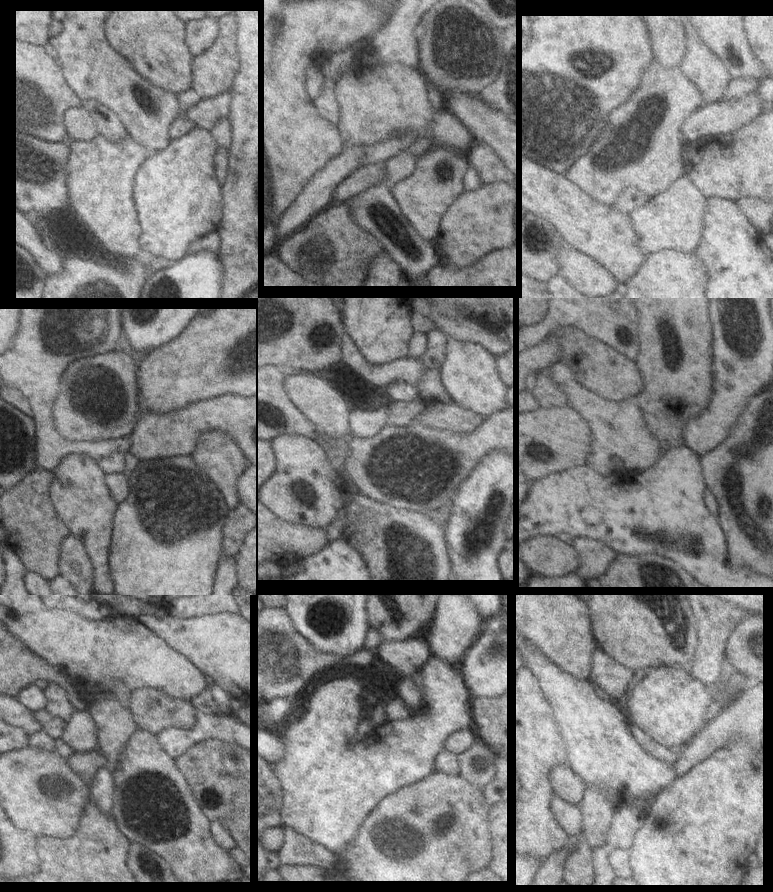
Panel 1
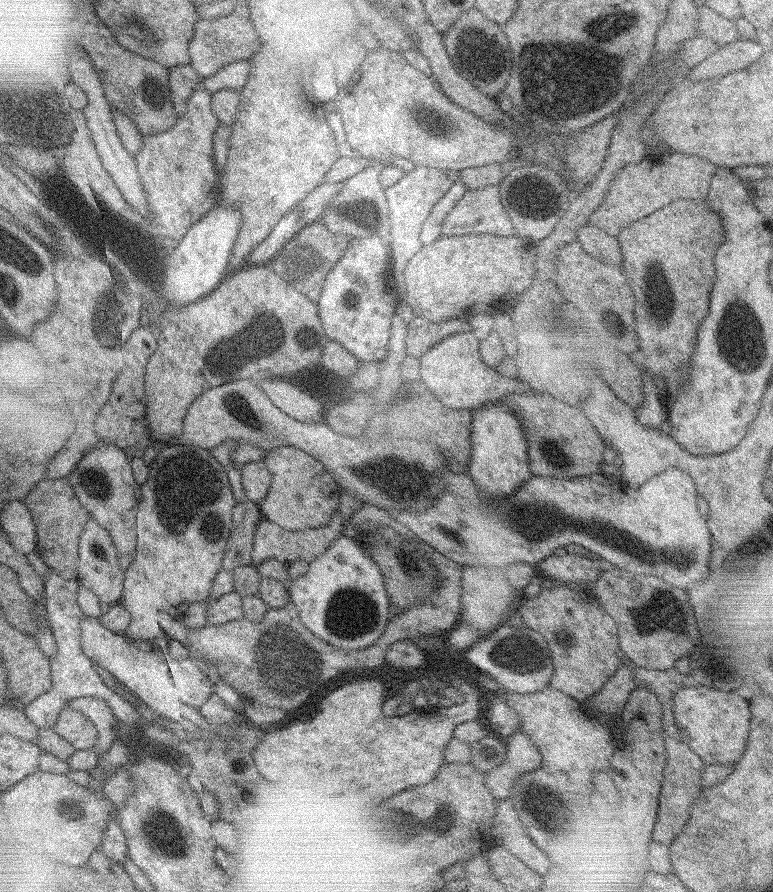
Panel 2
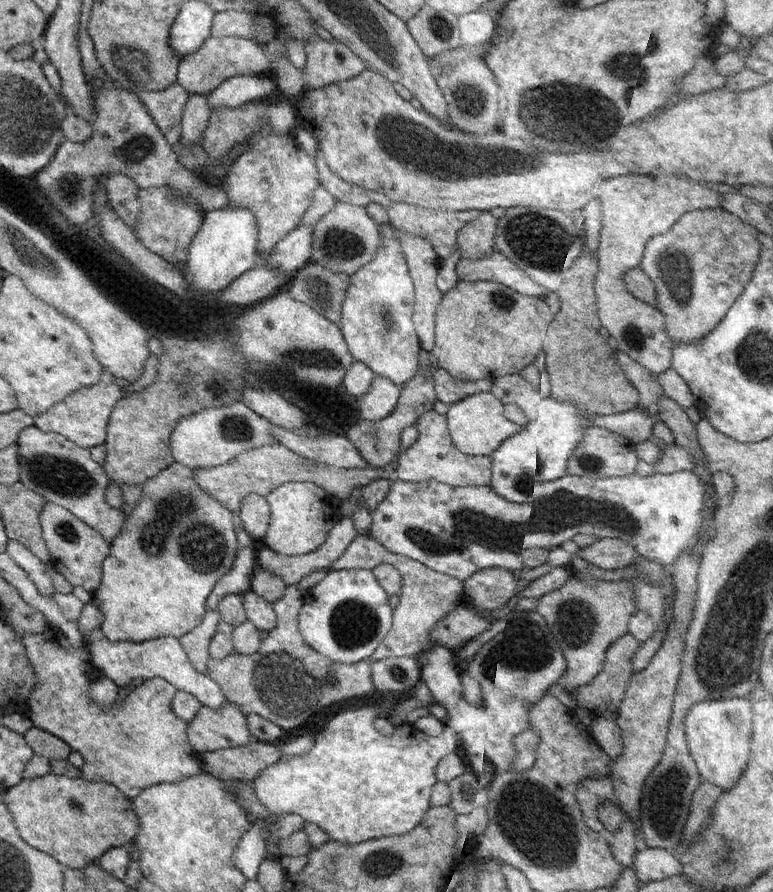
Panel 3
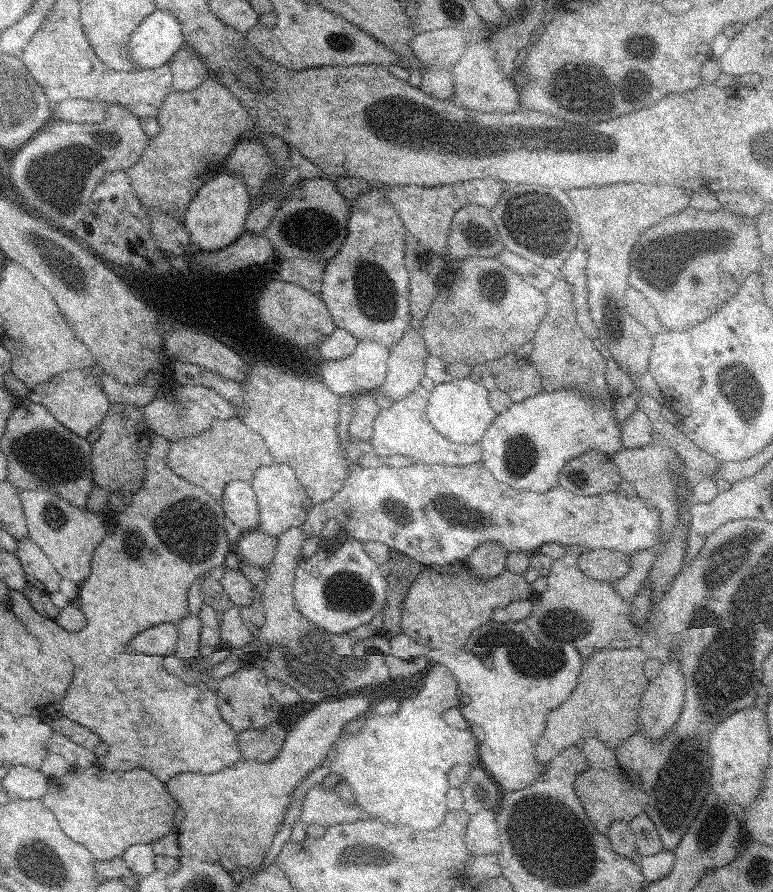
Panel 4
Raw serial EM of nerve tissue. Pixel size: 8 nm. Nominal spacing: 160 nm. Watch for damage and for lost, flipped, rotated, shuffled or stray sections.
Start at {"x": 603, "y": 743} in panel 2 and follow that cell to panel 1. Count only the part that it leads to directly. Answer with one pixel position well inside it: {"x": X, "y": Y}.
{"x": 522, "y": 730}

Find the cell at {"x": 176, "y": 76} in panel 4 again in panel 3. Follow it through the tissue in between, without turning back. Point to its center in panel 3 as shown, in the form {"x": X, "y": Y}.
{"x": 196, "y": 114}

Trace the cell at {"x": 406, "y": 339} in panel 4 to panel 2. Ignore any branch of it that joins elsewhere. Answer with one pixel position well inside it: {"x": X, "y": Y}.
{"x": 352, "y": 418}

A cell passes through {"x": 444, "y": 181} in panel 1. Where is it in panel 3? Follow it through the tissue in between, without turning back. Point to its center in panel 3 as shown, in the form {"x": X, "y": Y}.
{"x": 423, "y": 263}

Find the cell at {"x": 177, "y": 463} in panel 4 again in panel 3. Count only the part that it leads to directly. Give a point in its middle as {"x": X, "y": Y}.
{"x": 256, "y": 472}

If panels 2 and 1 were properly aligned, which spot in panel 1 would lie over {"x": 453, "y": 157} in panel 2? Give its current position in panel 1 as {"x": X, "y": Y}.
{"x": 461, "y": 160}

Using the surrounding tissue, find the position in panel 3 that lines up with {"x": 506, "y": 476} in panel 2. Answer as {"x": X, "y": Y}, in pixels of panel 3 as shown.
{"x": 517, "y": 500}

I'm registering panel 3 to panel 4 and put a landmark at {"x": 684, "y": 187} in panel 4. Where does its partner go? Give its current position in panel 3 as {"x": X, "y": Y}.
{"x": 703, "y": 181}

